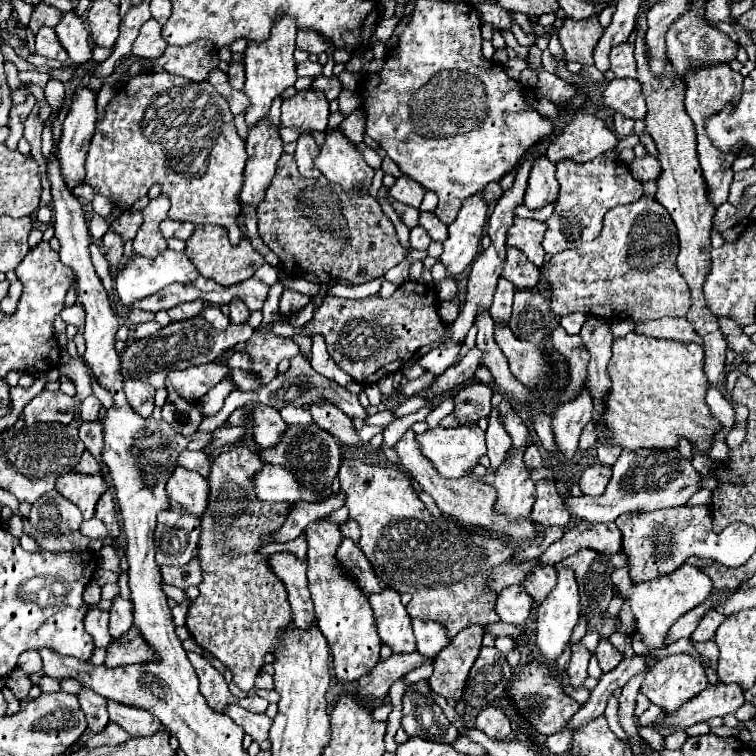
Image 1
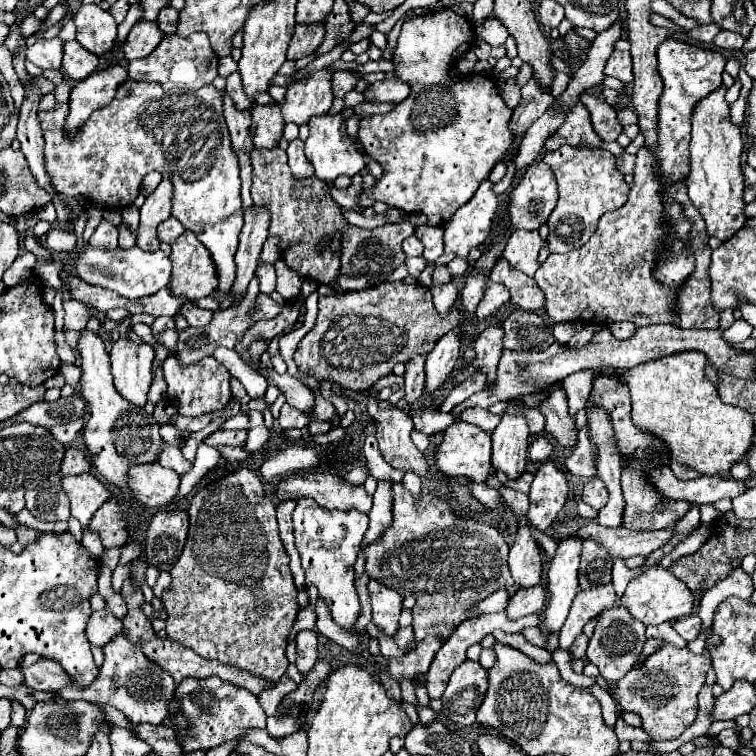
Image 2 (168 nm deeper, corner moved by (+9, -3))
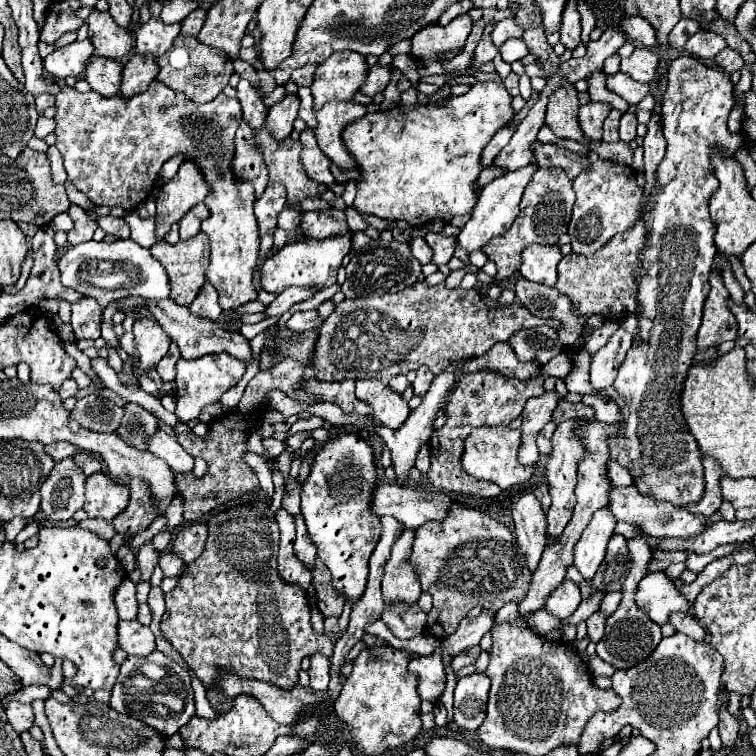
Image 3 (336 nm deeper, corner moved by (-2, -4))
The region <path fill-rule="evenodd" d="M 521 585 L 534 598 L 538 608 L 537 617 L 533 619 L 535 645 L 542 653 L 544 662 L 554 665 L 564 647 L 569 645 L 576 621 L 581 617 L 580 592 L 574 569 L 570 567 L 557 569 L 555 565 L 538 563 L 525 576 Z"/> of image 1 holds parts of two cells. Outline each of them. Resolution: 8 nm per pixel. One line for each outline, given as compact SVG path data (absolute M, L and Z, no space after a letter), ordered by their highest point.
M535 564L525 579L522 581L522 587L534 598L535 605L542 603L550 591L557 584L557 568L550 564Z
M560 567L557 569L557 584L546 599L537 605L537 617L533 619L535 626L535 645L539 648L545 663L554 665L555 660L562 654L564 647L569 645L576 621L581 617L579 586L574 569Z

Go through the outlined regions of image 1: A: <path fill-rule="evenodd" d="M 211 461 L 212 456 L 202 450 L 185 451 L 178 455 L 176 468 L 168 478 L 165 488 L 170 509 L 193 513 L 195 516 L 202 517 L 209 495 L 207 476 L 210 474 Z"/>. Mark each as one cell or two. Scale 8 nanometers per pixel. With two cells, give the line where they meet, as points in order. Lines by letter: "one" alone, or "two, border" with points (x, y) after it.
A: two, border (177, 465), (197, 471), (206, 478)

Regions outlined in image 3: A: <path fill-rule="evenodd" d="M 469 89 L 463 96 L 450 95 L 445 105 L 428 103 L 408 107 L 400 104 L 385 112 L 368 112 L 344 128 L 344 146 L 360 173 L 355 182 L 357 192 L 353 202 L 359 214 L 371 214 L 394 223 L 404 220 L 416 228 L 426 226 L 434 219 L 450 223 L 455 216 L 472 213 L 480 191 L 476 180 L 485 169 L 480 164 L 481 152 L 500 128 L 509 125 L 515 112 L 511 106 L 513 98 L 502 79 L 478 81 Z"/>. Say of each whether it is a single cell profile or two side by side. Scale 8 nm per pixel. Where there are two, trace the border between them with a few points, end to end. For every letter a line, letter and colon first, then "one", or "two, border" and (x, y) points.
A: one

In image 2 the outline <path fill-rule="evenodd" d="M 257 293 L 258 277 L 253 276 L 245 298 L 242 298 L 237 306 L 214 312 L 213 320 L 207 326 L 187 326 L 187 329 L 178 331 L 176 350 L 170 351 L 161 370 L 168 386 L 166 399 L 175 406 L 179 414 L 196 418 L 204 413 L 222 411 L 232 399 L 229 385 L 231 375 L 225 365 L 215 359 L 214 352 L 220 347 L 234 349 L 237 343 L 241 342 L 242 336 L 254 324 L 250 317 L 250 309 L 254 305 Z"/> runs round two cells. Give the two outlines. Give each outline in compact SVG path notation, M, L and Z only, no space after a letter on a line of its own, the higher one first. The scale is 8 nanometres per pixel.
M253 276L250 280L245 298L242 298L237 306L231 306L224 311L218 310L214 312L213 320L207 326L187 326L187 329L178 331L176 350L170 351L170 354L177 358L181 366L189 366L199 363L204 357L214 356L214 352L220 347L234 349L237 343L241 342L241 338L245 335L245 332L254 324L254 321L250 317L250 309L254 305L254 299L257 293L258 277Z
M170 354L164 362L161 370L168 386L166 399L175 406L179 414L196 418L204 413L222 411L232 399L229 385L231 375L215 356L204 357L194 365L181 366L177 358Z

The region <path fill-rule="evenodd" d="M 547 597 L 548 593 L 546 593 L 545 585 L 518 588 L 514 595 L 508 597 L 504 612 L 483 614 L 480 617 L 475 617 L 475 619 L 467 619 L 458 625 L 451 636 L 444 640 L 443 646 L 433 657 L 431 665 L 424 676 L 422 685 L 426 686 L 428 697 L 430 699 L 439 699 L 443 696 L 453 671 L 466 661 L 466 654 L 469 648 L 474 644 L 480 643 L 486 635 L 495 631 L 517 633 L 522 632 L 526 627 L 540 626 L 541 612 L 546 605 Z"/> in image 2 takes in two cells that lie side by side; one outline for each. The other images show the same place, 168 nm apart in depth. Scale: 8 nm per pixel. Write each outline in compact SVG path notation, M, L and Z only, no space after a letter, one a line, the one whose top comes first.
M545 585L518 588L514 595L508 597L504 612L512 621L526 617L526 615L541 615L542 609L546 605L547 597L548 593L546 593Z
M499 612L483 614L480 617L475 617L475 619L472 618L463 621L463 623L456 627L451 636L447 640L444 640L443 646L437 651L435 657L433 657L431 665L424 676L422 685L426 686L428 697L430 699L439 699L443 696L453 671L466 661L466 654L469 648L474 644L480 643L486 635L492 634L495 631L505 633L522 632L526 627L540 626L540 620L541 615L532 614L516 619L516 621L512 621L505 612Z

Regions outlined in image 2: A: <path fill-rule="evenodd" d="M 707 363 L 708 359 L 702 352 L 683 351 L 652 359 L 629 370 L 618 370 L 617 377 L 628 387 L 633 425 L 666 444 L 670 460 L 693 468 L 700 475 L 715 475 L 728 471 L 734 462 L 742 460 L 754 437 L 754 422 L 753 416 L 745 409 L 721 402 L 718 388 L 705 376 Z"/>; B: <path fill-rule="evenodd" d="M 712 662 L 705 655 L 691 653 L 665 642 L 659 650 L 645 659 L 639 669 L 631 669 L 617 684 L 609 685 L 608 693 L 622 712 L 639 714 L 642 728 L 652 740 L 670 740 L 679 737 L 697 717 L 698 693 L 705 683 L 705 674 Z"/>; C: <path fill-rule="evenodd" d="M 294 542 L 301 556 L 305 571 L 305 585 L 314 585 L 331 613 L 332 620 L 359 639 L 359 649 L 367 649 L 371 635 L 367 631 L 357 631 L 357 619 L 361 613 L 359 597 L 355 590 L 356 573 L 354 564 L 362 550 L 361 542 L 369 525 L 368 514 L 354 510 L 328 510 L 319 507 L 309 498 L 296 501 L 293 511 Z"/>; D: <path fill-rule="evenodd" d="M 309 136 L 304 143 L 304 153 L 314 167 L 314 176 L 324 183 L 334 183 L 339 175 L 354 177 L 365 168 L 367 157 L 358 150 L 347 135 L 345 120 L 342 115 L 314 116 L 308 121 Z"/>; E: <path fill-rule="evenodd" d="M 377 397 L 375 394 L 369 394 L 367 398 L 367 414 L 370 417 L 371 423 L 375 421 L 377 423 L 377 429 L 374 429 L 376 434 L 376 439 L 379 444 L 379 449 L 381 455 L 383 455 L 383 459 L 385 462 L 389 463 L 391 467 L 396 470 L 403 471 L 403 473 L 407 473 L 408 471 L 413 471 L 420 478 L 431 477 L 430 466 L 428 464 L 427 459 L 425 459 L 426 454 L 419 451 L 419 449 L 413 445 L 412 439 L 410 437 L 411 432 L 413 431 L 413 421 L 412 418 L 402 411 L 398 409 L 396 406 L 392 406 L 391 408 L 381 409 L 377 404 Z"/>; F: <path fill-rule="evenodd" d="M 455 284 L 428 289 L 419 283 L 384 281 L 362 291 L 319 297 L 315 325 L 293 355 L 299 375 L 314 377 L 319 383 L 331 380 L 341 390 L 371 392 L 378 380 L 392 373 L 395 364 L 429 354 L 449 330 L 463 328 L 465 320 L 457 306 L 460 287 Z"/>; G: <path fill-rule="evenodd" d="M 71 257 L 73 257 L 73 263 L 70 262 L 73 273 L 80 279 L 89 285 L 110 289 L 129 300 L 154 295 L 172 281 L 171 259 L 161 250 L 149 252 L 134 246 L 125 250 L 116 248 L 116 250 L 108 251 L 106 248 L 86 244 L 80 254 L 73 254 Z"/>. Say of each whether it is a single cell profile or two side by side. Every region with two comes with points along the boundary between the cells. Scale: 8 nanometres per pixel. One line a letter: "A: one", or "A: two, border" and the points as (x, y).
A: one
B: one
C: one
D: one
E: one
F: two, border (430, 289), (433, 306), (440, 316), (446, 316), (450, 309), (456, 305)
G: one

